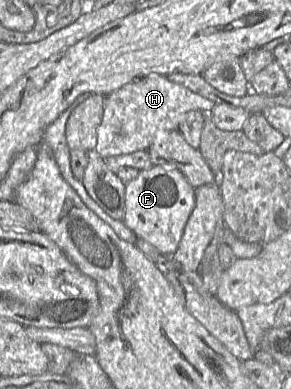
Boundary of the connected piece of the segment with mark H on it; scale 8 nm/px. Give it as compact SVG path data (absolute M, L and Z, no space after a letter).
M151 73L105 96L94 151L105 159L110 156L147 150L158 133L177 129L189 111L199 110L210 113L215 105L216 103L212 100L170 81L165 75Z

